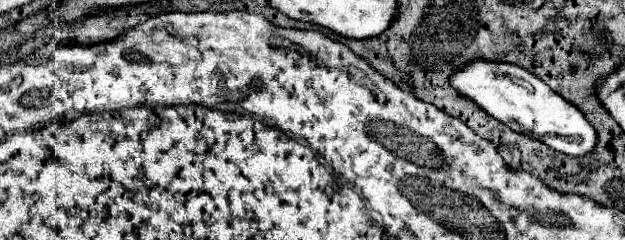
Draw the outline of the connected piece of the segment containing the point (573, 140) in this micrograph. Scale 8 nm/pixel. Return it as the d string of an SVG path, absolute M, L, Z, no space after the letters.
M476 59L470 61L464 69L456 71L450 77L450 83L460 95L474 101L494 119L506 123L512 131L542 141L554 151L560 151L570 157L586 157L598 145L598 135L592 123L582 115L582 111L562 99L542 79L518 65Z

